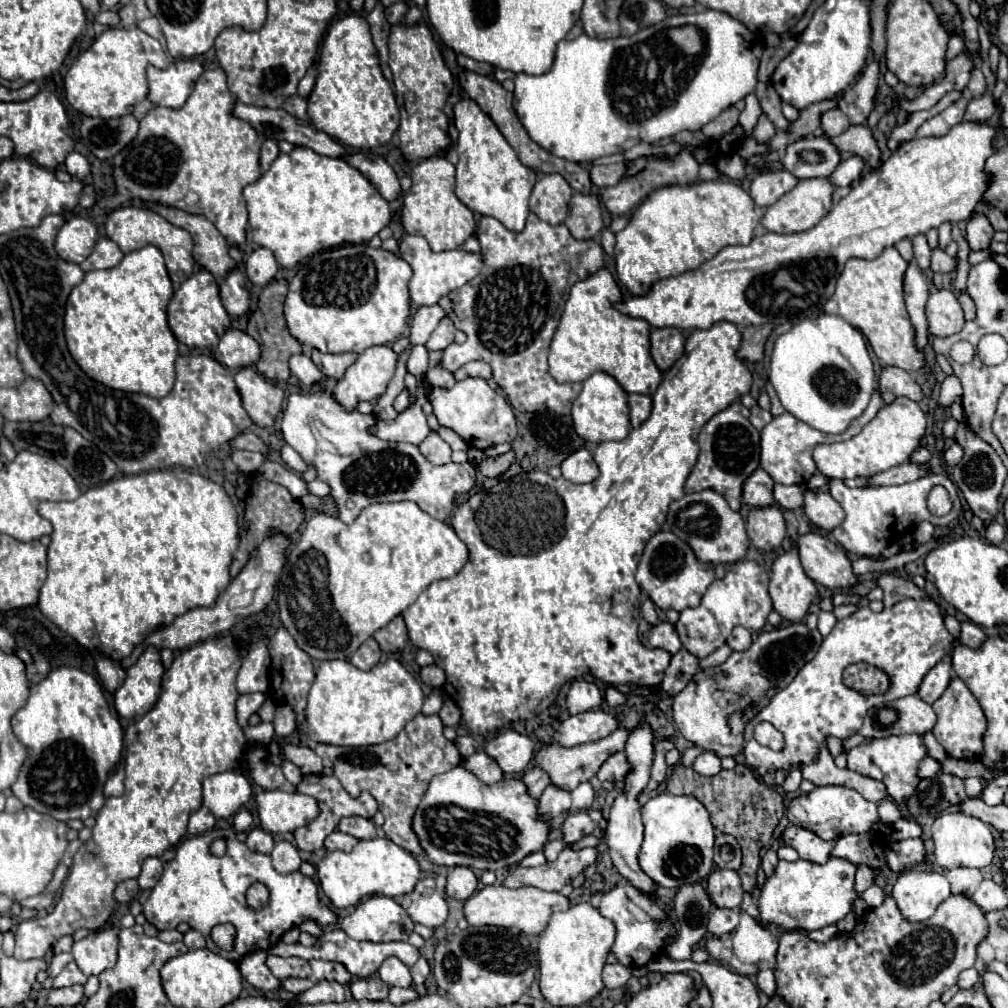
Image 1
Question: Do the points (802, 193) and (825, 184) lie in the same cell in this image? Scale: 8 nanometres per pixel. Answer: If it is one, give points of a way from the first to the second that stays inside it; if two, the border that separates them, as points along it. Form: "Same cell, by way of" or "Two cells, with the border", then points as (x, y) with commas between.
Same cell, by way of (815, 191)

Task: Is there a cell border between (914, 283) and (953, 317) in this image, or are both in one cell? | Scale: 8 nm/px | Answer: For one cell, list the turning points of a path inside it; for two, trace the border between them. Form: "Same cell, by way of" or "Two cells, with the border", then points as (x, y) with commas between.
Two cells, with the border (929, 334), (929, 325), (925, 314), (925, 306), (928, 297), (931, 295), (931, 291)

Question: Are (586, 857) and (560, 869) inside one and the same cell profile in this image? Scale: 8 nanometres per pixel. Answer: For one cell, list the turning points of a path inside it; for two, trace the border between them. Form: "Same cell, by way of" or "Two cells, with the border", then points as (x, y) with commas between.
Same cell, by way of (577, 866)

